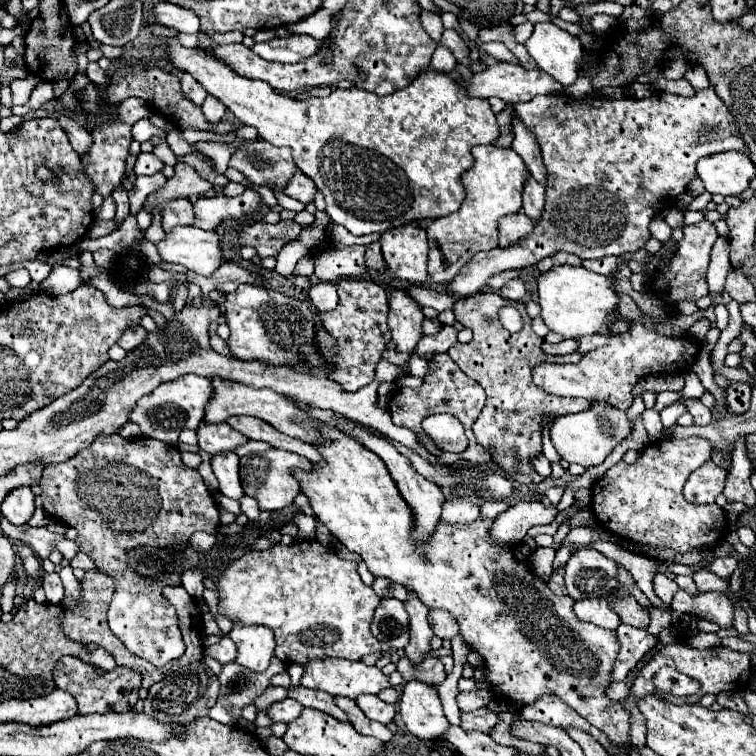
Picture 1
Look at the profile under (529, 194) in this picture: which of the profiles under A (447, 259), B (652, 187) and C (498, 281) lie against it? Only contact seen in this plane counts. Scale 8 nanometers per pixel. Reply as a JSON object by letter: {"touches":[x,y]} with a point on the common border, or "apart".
{"A":{"touches":[521,191]},"B":{"touches":[543,204]},"C":"apart"}

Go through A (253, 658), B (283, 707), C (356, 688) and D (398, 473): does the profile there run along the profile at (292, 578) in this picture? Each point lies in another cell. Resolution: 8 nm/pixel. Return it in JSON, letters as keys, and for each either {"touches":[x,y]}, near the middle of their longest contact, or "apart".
{"A":{"touches":[262,625]},"B":"apart","C":{"touches":[330,657]},"D":"apart"}

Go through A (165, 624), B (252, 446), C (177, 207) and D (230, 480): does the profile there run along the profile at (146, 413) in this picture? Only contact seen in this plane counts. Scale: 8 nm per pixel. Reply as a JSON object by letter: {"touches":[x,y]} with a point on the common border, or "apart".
{"A":{"touches":[158,440]},"B":"apart","C":"apart","D":"apart"}

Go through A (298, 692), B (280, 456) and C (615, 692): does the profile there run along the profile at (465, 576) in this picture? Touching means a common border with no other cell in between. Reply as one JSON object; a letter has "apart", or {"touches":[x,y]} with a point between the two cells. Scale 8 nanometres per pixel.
{"A":"apart","B":{"touches":[301,469]},"C":{"touches":[608,696]}}

